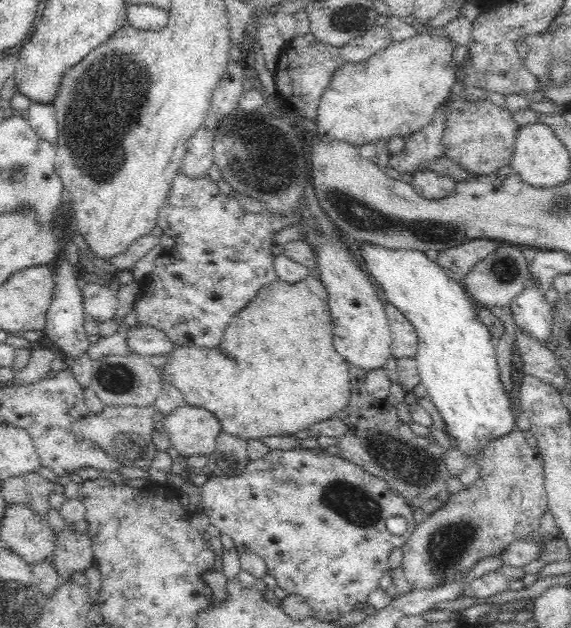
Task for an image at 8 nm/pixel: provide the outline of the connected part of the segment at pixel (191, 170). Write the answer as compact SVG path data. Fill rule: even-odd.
M199 127L187 142L187 151L182 158L180 172L189 178L201 178L214 163L214 140L216 132Z

